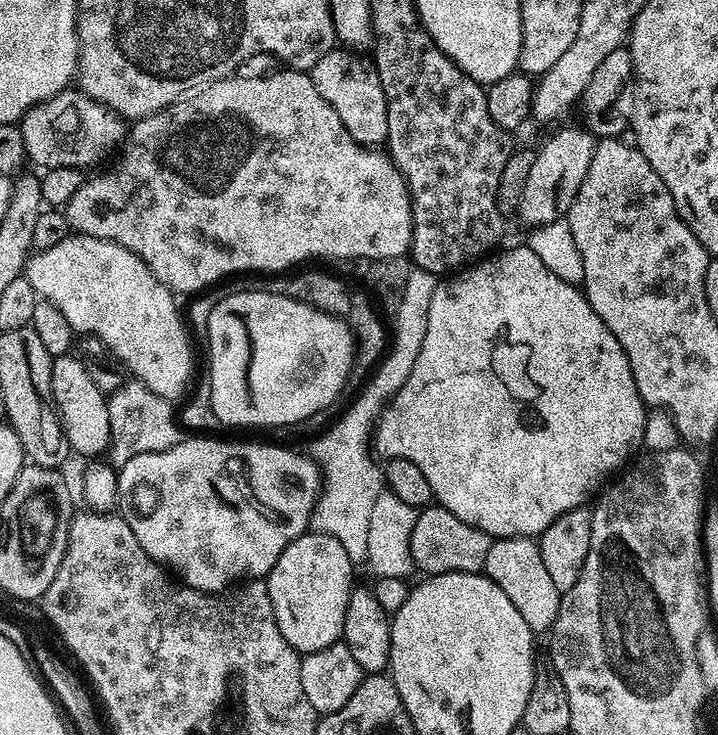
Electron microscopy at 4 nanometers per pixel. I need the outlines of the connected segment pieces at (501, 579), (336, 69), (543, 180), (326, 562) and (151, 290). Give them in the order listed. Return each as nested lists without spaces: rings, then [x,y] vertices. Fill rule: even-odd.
[[[505,536],[495,539],[490,548],[488,561],[484,564],[484,572],[514,602],[518,614],[526,618],[526,622],[534,630],[551,629],[560,613],[562,594],[554,584],[546,562],[542,560],[542,550],[535,539],[527,536]]]
[[[340,46],[328,51],[332,50],[333,52],[318,57],[316,65],[310,68],[314,86],[318,86],[318,94],[322,94],[322,98],[326,98],[330,106],[334,106],[338,118],[342,118],[342,122],[356,140],[361,142],[383,141],[388,135],[388,99],[379,76],[369,65],[367,68],[356,57],[359,55]]]
[[[564,128],[561,132],[554,133],[536,152],[518,213],[519,219],[524,219],[531,226],[548,224],[557,219],[559,212],[556,211],[560,208],[560,200],[571,202],[576,196],[578,186],[590,166],[592,151],[596,148],[593,133],[580,128]]]
[[[309,530],[292,540],[290,546],[282,550],[278,562],[274,562],[266,577],[268,597],[274,606],[274,618],[278,622],[278,630],[282,630],[282,638],[286,638],[297,652],[307,654],[322,650],[343,637],[348,599],[354,587],[352,568],[354,561],[346,554],[342,542],[338,542],[336,536],[328,536],[319,530]]]
[[[69,234],[56,246],[33,251],[24,265],[23,275],[34,286],[37,297],[49,300],[66,314],[73,333],[81,332],[81,337],[99,340],[158,398],[173,402],[187,390],[188,383],[193,383],[190,328],[185,317],[180,317],[177,297],[126,246]]]

